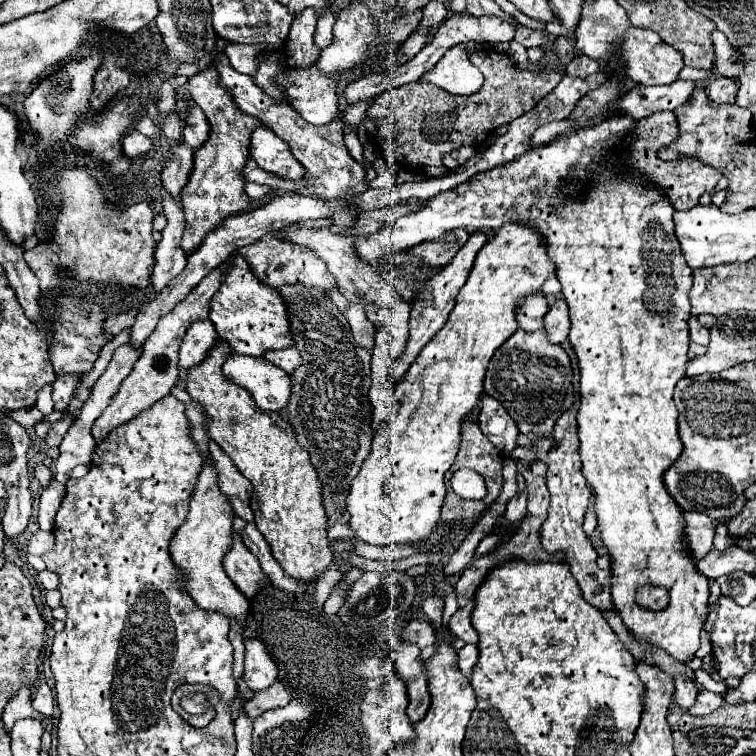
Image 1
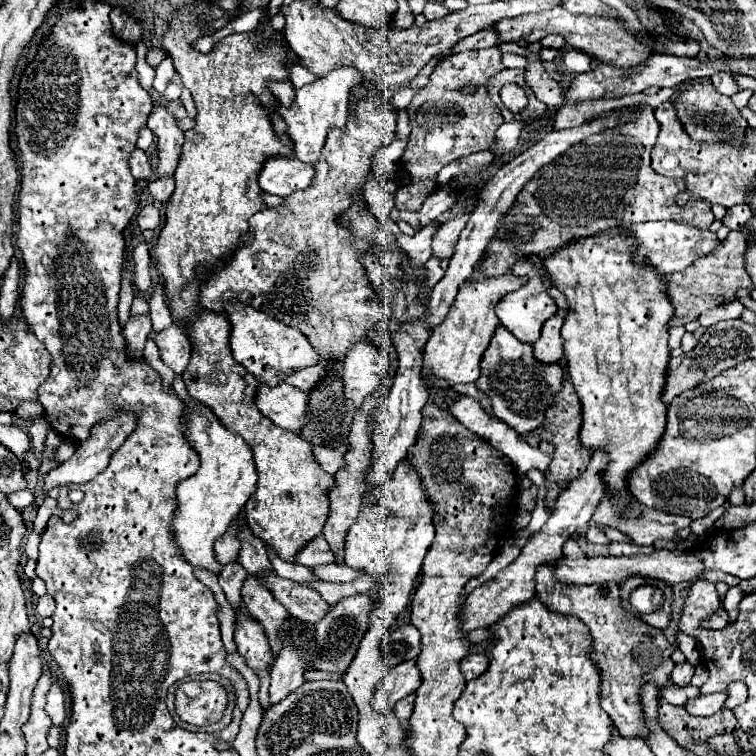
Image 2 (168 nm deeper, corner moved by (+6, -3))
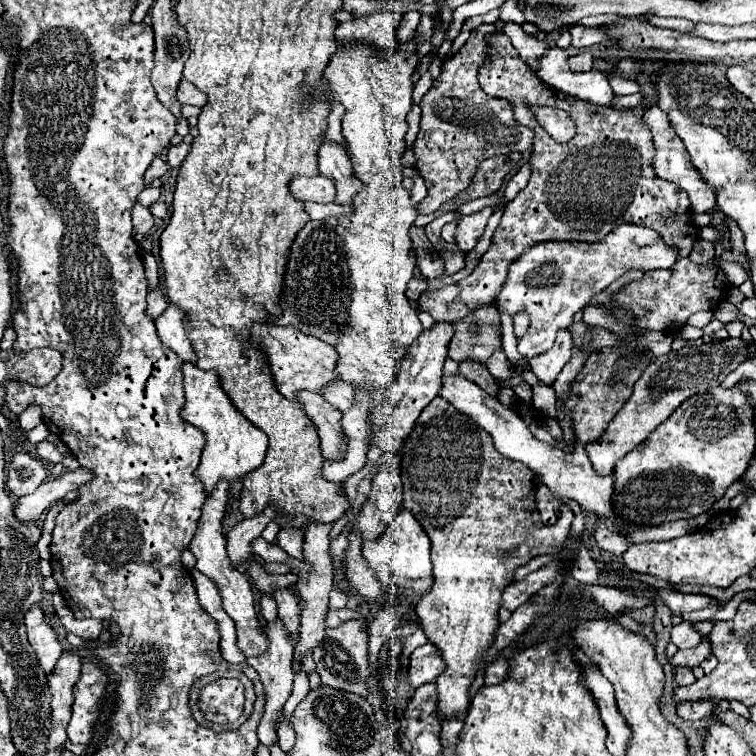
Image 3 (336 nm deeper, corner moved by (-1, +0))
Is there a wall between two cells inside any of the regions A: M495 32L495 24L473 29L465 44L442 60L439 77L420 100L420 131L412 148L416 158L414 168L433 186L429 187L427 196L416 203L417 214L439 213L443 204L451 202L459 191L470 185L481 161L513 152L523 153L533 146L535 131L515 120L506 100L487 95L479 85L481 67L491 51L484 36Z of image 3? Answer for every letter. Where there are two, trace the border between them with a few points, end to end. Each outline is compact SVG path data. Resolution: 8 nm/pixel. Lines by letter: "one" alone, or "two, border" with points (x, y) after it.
A: one

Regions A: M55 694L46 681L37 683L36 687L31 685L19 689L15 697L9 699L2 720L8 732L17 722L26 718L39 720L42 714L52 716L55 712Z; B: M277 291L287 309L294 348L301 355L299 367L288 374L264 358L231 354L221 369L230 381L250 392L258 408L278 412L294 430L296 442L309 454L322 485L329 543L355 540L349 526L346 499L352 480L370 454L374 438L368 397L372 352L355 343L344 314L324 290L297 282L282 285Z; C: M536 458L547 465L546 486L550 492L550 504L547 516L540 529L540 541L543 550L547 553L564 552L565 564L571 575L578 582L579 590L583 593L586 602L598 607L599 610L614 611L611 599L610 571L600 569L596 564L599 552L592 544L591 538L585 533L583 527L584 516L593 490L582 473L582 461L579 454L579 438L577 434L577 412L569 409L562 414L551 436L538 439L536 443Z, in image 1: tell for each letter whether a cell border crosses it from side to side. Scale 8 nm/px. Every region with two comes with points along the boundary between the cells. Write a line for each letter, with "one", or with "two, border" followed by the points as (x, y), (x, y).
A: two, border (34, 687), (30, 703), (41, 714)
B: two, border (290, 374), (288, 401), (279, 412)
C: one

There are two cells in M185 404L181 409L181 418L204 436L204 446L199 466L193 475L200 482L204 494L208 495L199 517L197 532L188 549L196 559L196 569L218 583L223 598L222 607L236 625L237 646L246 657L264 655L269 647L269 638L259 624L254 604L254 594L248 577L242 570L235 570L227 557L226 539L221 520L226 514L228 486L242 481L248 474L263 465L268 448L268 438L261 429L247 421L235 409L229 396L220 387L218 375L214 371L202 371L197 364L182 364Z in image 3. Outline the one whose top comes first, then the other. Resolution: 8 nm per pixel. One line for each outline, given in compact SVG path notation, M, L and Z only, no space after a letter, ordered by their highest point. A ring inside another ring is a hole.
M182 364L185 404L181 409L181 418L204 436L204 446L199 466L193 475L200 482L204 494L213 497L219 482L230 486L242 481L248 474L263 465L268 448L268 438L261 429L247 421L235 409L229 396L220 387L218 375L214 371L202 371L197 364Z
M224 482L218 483L218 488L214 490L213 497L209 497L202 507L202 515L199 517L197 532L191 541L188 549L192 551L196 559L196 569L205 576L214 579L218 583L220 593L223 598L222 607L227 615L233 619L236 625L237 646L245 653L246 657L259 657L264 655L269 647L269 638L259 624L254 604L254 594L248 577L242 570L235 570L227 557L226 539L224 539L224 528L221 520L226 514L228 502L228 486Z

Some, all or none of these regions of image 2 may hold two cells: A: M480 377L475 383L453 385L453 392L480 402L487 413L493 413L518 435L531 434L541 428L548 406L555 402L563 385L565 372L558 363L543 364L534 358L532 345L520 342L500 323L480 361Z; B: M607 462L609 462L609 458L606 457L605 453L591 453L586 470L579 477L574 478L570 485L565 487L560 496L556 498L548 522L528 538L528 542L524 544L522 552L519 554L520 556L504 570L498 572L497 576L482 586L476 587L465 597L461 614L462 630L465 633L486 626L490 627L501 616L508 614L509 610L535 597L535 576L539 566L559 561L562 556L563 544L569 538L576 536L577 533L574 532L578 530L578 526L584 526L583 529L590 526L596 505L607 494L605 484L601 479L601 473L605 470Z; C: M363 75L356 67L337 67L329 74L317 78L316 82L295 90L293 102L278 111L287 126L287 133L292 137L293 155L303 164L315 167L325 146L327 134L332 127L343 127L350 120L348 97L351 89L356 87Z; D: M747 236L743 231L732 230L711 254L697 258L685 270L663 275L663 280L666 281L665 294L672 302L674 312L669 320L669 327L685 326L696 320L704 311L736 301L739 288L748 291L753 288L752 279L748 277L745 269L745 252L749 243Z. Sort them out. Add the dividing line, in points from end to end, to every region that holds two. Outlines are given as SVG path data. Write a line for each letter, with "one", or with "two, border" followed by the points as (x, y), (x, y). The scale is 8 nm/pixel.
A: two, border (475, 382), (488, 397), (493, 412)
B: one
C: one
D: one

